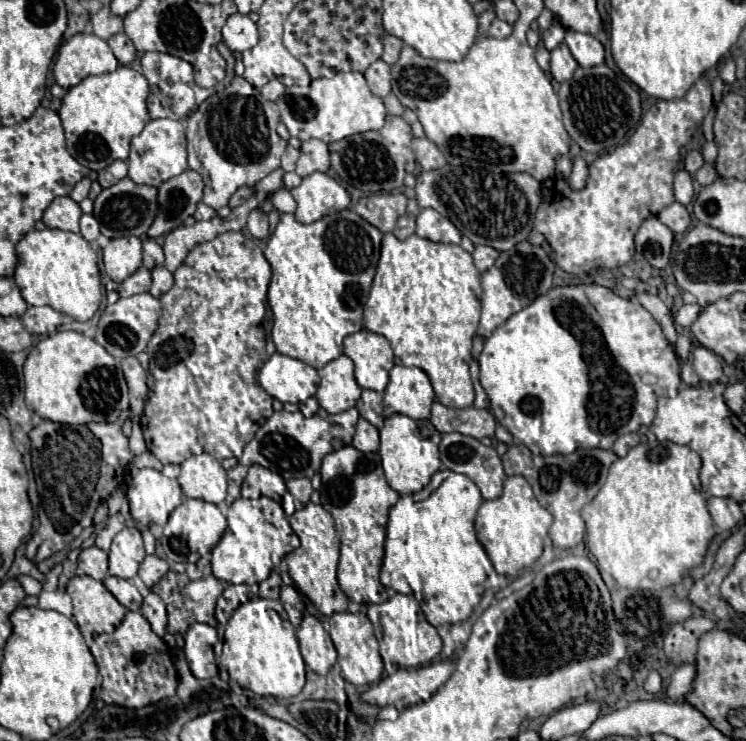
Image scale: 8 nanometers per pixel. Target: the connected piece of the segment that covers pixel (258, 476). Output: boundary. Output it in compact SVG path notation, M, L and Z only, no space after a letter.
M252 465L242 484L241 496L247 499L266 496L280 502L286 490L285 481L280 474L260 465Z

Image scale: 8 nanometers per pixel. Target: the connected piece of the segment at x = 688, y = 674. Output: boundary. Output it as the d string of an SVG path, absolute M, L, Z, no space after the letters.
M682 664L674 670L670 684L666 688L666 698L674 702L686 702L686 696L692 692L692 682L696 678L694 664Z

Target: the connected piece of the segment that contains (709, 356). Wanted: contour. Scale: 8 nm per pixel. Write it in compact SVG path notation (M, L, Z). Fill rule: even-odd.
M696 346L696 350L692 352L692 368L700 376L700 380L704 380L708 384L716 384L724 378L722 360L702 346Z

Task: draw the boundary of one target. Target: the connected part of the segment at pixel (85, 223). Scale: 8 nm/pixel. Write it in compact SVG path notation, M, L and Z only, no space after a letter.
M82 214L82 218L80 218L80 234L88 242L92 242L92 240L96 240L100 236L100 226L98 226L98 222L96 222L96 218L92 214Z

